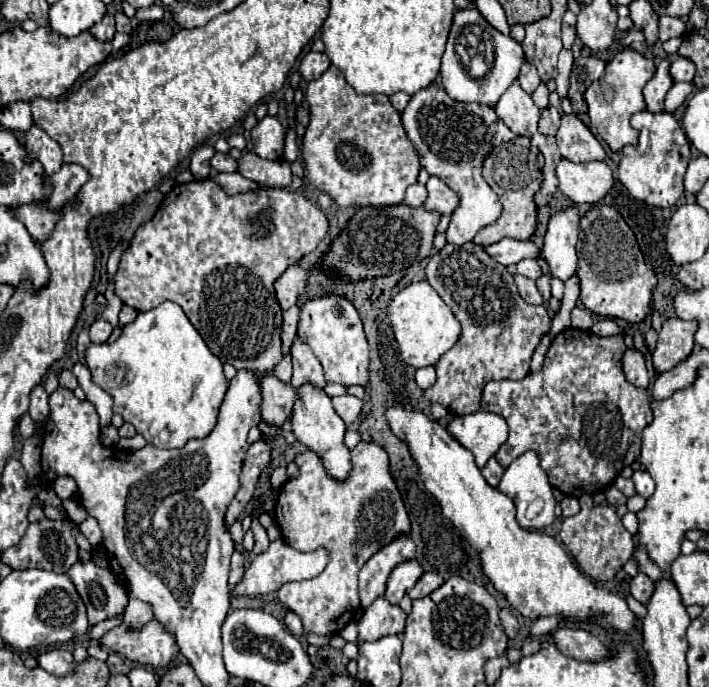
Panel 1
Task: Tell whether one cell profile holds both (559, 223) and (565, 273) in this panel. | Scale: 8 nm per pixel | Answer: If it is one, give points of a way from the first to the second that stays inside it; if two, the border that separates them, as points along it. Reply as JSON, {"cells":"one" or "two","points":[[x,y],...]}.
{"cells":"one","points":[[560,248]]}

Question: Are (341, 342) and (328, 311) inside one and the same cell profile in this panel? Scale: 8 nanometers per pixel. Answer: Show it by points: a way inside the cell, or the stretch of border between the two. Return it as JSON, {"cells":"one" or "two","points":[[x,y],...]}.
{"cells":"one","points":[[334,327]]}

